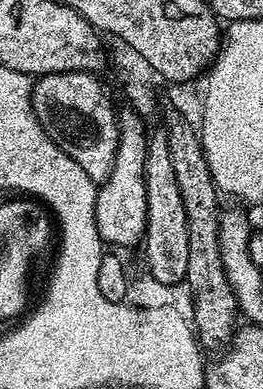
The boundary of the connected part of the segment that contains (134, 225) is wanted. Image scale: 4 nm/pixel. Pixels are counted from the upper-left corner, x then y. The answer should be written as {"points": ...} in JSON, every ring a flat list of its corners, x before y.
{"points":[[131,108,119,115,120,139,116,159,106,181,99,183,96,192,96,223,105,243,112,248,132,246,143,239,146,231,144,218,144,165,148,156,149,131,144,131,145,119]]}

